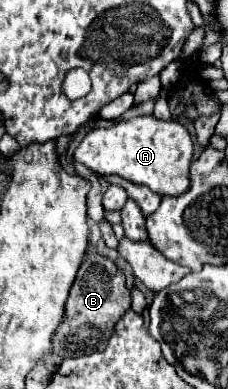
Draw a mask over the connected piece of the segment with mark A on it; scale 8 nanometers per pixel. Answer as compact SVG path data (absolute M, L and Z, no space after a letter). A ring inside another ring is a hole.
M155 115L133 117L109 129L91 129L75 149L75 161L87 165L99 175L121 175L133 183L151 187L159 195L181 195L189 189L189 165L193 143L189 131L177 121L161 121Z

